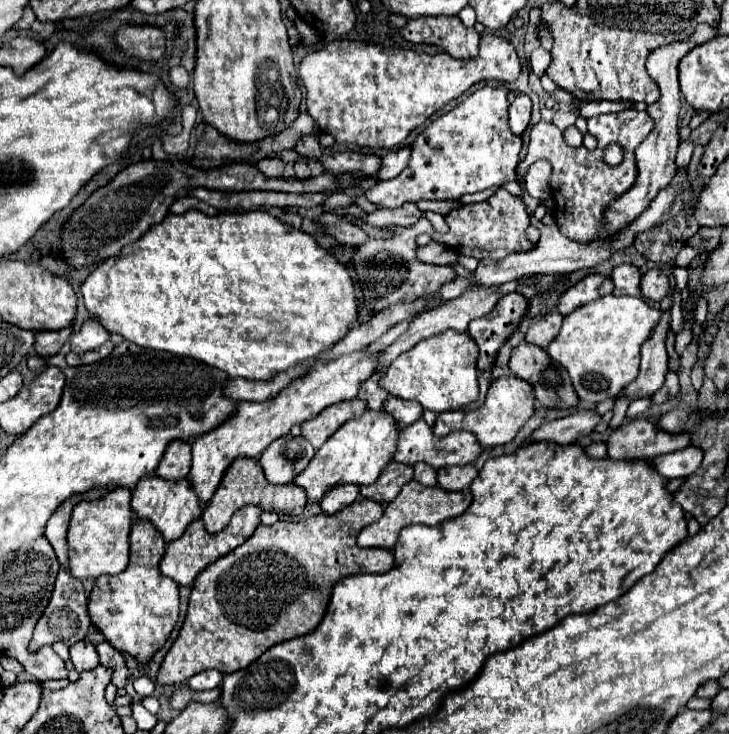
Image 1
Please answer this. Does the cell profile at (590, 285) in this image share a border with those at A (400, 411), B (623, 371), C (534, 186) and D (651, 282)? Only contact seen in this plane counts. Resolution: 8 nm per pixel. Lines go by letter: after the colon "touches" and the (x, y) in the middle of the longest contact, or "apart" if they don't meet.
A: apart
B: touches (587, 302)
C: apart
D: apart

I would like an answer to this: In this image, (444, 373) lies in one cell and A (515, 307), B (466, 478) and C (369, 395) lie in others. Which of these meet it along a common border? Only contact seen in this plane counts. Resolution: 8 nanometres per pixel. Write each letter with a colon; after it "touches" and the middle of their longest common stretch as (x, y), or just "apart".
A: touches (478, 350)
B: apart
C: touches (382, 386)

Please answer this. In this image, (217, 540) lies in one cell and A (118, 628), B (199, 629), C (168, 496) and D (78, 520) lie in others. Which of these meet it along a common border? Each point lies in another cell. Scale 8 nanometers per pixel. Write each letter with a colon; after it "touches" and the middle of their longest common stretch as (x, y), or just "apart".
A: touches (162, 572)
B: touches (224, 554)
C: touches (184, 530)
D: apart

